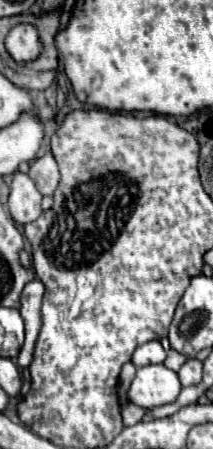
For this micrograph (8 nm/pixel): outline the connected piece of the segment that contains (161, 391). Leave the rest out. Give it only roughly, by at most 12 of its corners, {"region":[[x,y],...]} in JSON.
{"region":[[164,364],[138,368],[128,388],[136,406],[156,408],[180,394]]}

